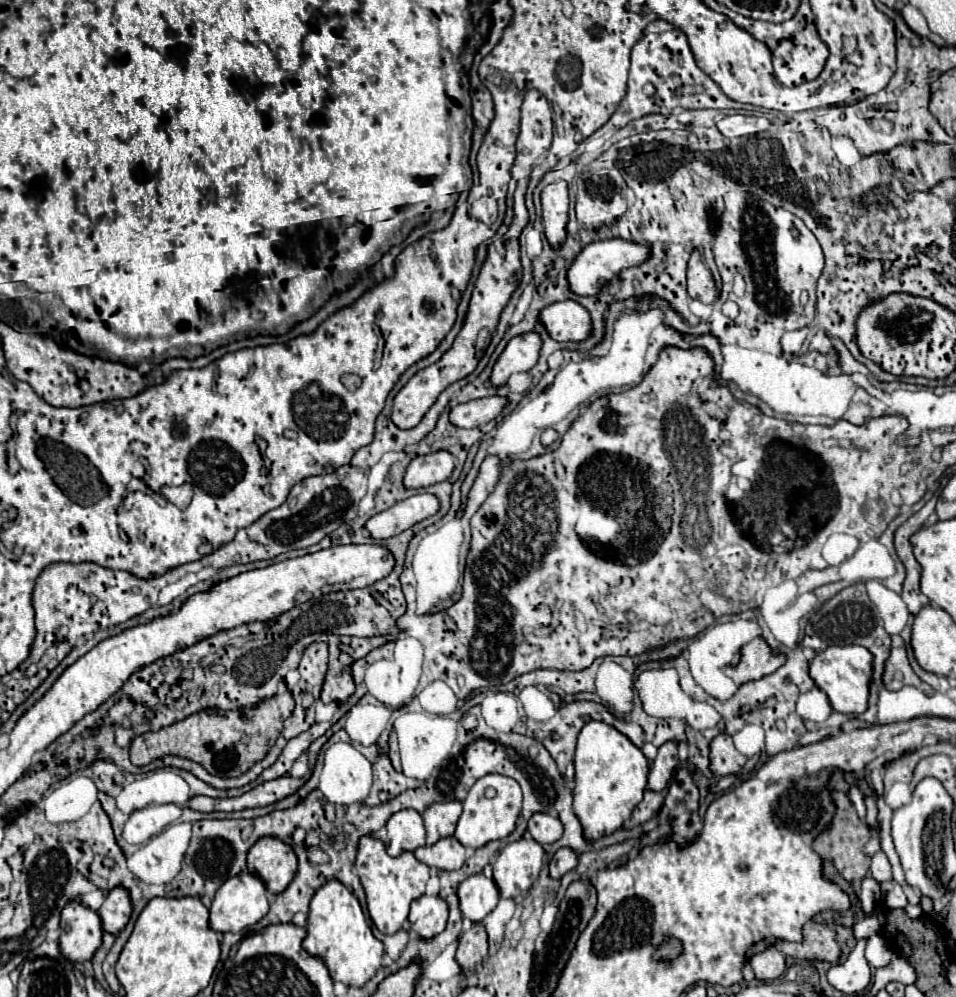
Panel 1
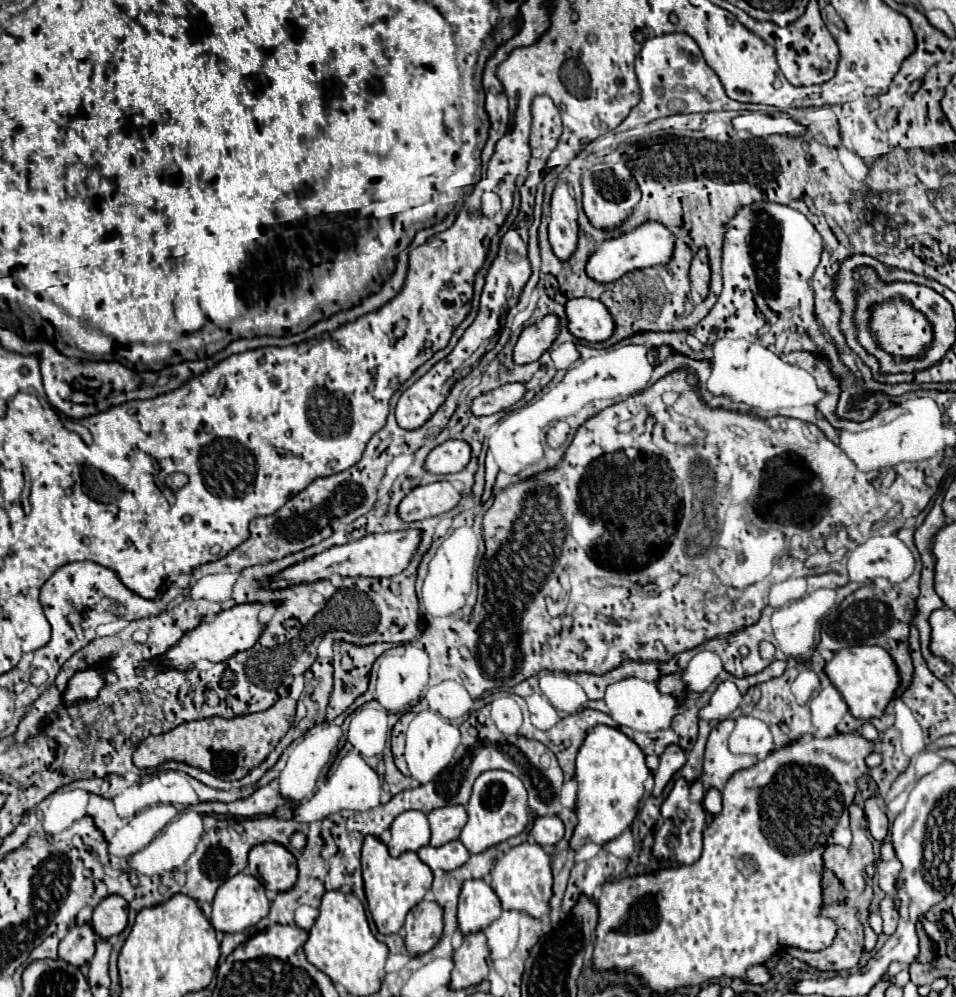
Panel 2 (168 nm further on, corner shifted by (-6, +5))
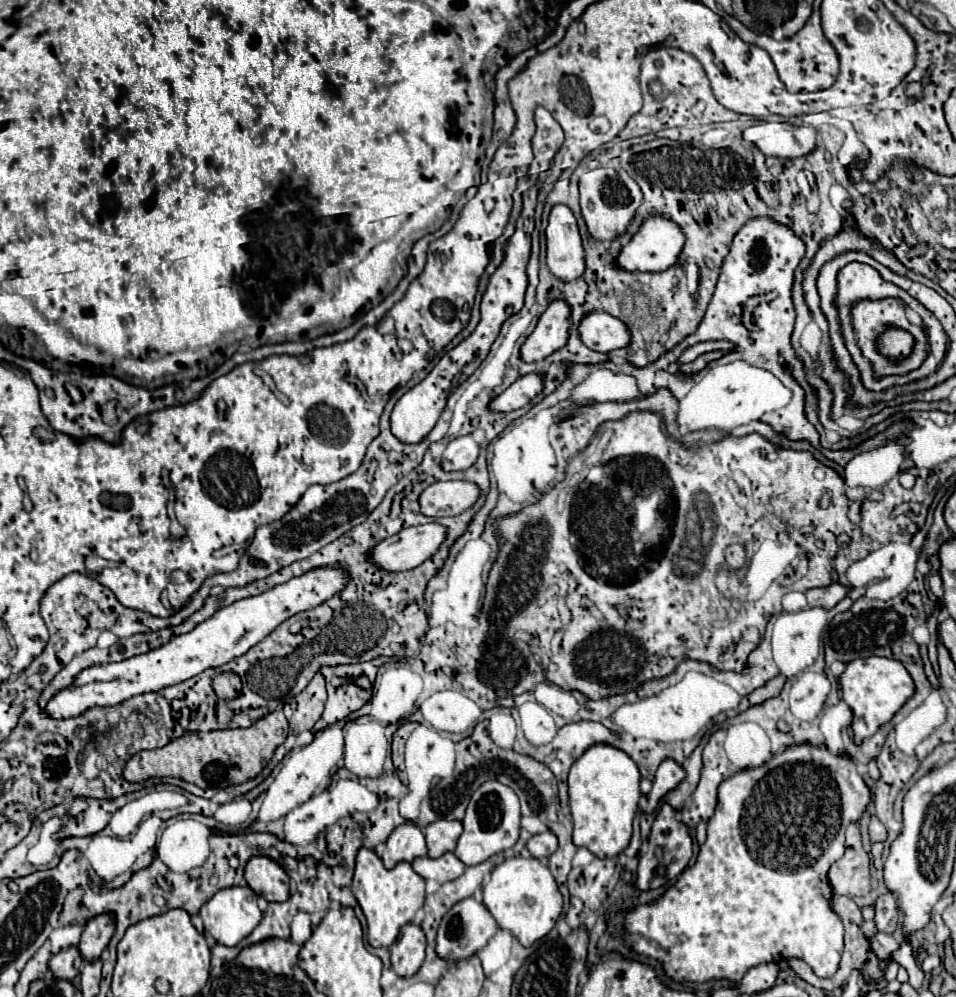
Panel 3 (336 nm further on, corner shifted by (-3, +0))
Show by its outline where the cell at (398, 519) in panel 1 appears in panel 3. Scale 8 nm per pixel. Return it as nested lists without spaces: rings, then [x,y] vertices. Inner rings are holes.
[[[437,481],[427,487],[421,497],[421,513],[427,517],[451,517],[471,509],[481,489],[471,481]]]

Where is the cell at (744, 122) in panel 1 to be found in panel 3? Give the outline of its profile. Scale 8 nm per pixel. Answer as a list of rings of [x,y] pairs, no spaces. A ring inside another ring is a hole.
[[[759,123],[759,125],[753,125],[753,127],[745,129],[743,137],[745,137],[745,141],[751,141],[753,145],[757,145],[757,149],[763,155],[781,157],[781,159],[803,157],[803,155],[809,155],[817,147],[817,129],[813,129],[813,127],[795,127],[791,123]]]

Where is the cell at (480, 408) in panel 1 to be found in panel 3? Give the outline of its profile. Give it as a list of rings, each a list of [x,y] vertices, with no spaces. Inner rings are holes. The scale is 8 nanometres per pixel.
[[[529,373],[519,377],[509,389],[505,389],[499,397],[495,397],[489,407],[501,413],[525,407],[535,395],[541,393],[543,379],[545,379],[545,373]]]

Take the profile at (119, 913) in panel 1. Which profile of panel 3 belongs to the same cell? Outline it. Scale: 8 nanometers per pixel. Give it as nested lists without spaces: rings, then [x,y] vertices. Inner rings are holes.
[[[97,915],[91,921],[87,921],[79,941],[79,953],[83,961],[87,963],[97,961],[103,949],[107,947],[109,939],[113,937],[113,933],[115,933],[115,925],[113,925],[113,917],[109,915]]]

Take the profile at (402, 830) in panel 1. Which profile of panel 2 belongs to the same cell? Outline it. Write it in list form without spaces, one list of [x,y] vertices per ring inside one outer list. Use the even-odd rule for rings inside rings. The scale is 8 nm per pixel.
[[[406,810],[392,822],[392,840],[388,850],[392,856],[400,856],[408,850],[418,850],[430,842],[430,828],[426,814],[420,810]]]

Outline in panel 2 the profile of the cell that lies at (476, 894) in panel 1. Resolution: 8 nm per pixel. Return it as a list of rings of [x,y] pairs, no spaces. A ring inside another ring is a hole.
[[[466,880],[460,890],[458,926],[464,934],[484,930],[502,912],[500,900],[484,880]]]

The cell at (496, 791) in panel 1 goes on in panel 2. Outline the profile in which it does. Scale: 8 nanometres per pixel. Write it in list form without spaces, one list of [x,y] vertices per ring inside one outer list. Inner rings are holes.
[[[488,770],[476,778],[470,802],[466,804],[466,812],[468,812],[468,822],[462,828],[460,842],[472,854],[476,854],[482,852],[484,848],[496,846],[498,842],[520,834],[526,828],[530,820],[526,788],[518,776],[506,770]]]

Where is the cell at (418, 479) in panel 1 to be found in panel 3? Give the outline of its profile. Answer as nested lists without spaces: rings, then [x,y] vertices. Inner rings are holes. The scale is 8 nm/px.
[[[457,437],[453,441],[449,441],[443,457],[441,457],[441,465],[445,471],[461,471],[461,469],[469,469],[479,457],[479,443],[471,437]]]

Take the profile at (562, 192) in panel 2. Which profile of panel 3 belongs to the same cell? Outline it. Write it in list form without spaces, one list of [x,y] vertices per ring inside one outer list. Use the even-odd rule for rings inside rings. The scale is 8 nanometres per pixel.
[[[555,205],[547,225],[547,265],[561,281],[575,281],[585,271],[585,253],[577,219],[567,205]]]

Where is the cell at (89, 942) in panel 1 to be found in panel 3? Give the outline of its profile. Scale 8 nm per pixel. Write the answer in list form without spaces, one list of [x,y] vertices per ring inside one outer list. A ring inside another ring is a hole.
[[[69,947],[65,951],[59,951],[57,955],[53,955],[49,959],[49,971],[53,973],[55,979],[67,979],[71,981],[75,975],[79,975],[79,967],[81,967],[83,959],[77,947]]]

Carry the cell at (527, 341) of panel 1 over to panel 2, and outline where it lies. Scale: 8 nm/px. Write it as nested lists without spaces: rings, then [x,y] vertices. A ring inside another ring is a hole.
[[[544,316],[536,324],[522,330],[516,346],[514,346],[514,362],[530,364],[538,360],[558,336],[558,320],[556,316]]]

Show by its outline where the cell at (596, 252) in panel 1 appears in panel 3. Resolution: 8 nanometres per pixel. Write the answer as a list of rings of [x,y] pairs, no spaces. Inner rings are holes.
[[[653,215],[639,227],[633,239],[623,247],[623,251],[617,257],[617,265],[625,271],[665,271],[677,263],[683,245],[685,245],[685,235],[681,227],[667,217]]]

